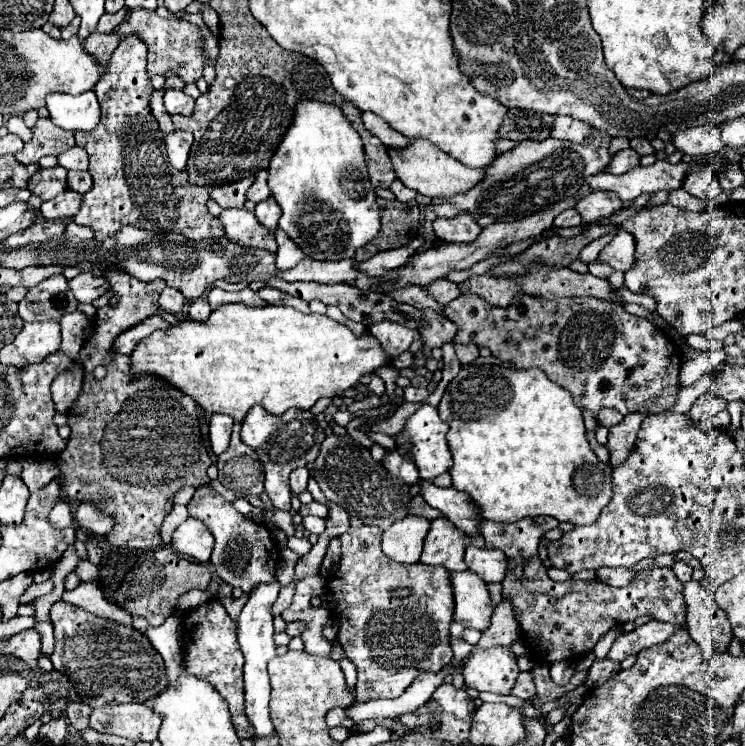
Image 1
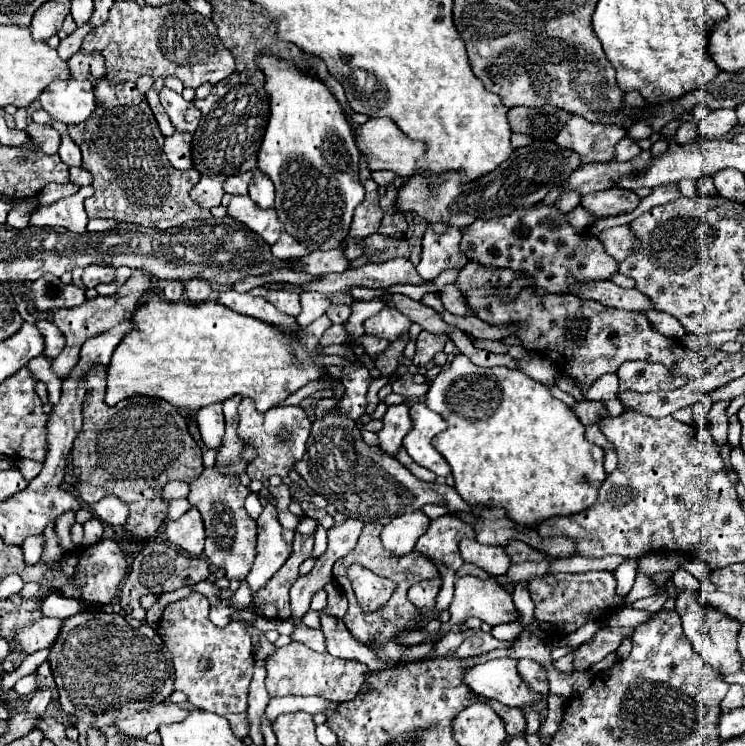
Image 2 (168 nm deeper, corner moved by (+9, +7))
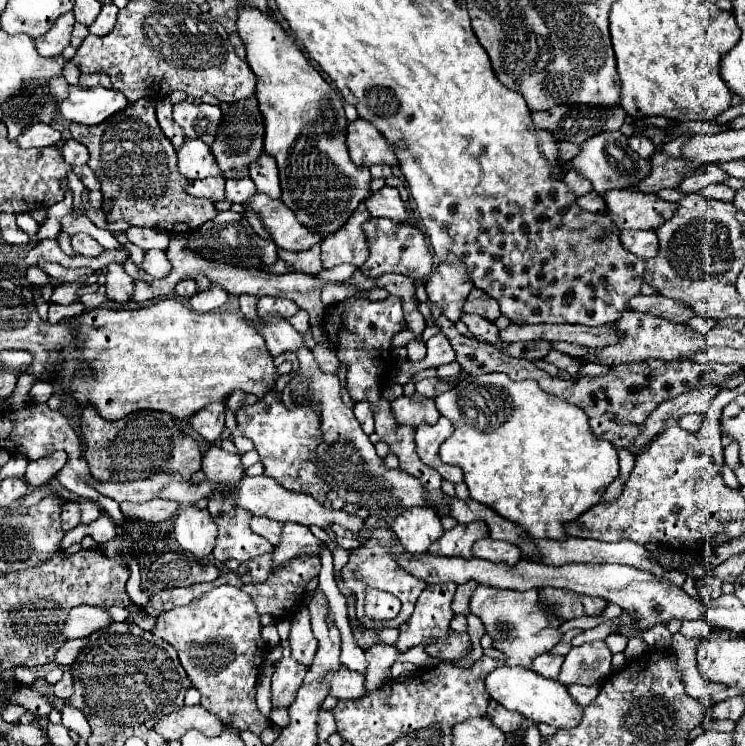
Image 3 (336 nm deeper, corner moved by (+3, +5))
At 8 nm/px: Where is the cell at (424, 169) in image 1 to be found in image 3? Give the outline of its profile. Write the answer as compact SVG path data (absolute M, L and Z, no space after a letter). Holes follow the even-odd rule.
M355 119L347 127L347 149L353 163L371 167L371 165L397 165L397 157L393 155L393 147L389 147L387 139L363 119Z

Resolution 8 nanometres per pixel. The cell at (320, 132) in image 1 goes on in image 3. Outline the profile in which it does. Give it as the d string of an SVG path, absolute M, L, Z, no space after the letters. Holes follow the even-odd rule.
M239 5L237 17L237 33L247 49L245 61L257 75L257 101L265 121L265 153L273 155L279 165L281 177L281 201L297 215L297 219L309 227L311 231L327 237L337 227L345 225L345 219L357 209L361 201L371 195L371 173L363 165L355 165L345 147L345 131L347 117L343 111L343 103L339 93L321 77L321 73L305 59L299 45L293 37L285 33L285 29L277 23L273 13L263 13L251 5Z

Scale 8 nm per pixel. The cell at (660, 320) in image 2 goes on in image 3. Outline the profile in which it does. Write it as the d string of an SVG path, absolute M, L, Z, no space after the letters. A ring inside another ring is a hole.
M695 317L695 319L691 319L687 325L689 327L693 327L695 331L699 331L699 333L707 333L713 325L715 325L717 321L713 321L713 319L703 319L703 317Z

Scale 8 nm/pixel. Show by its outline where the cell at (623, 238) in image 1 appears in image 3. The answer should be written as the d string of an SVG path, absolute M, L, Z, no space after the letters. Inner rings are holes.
M649 229L649 231L623 231L621 243L627 251L631 251L643 259L651 259L659 251L659 239L653 229Z

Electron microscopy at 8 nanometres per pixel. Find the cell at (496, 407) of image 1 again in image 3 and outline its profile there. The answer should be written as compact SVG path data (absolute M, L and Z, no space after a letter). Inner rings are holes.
M487 373L459 381L451 391L441 393L437 409L451 419L455 431L441 445L443 463L459 465L465 473L471 499L493 507L505 519L525 527L533 539L567 539L565 523L595 507L613 479L619 475L617 449L607 441L597 441L589 429L589 417L581 407L559 399L539 387L537 381L511 381L501 373Z

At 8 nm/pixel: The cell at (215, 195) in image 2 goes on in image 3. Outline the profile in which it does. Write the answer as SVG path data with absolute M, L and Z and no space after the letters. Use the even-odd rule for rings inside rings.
M207 177L207 179L195 179L187 181L185 191L193 197L205 197L211 201L219 201L225 195L225 179L223 177Z

